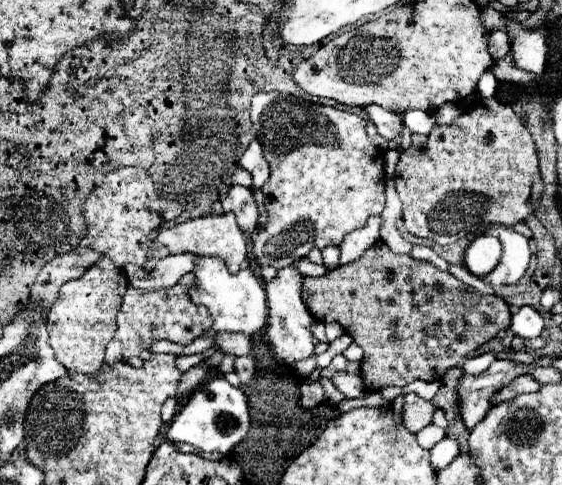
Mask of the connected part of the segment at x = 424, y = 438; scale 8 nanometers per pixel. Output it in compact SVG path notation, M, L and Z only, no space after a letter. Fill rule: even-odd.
M431 424L431 427L425 427L417 433L417 439L419 439L419 445L423 449L431 449L437 441L440 441L445 437L445 430L441 427L438 427L434 424Z

